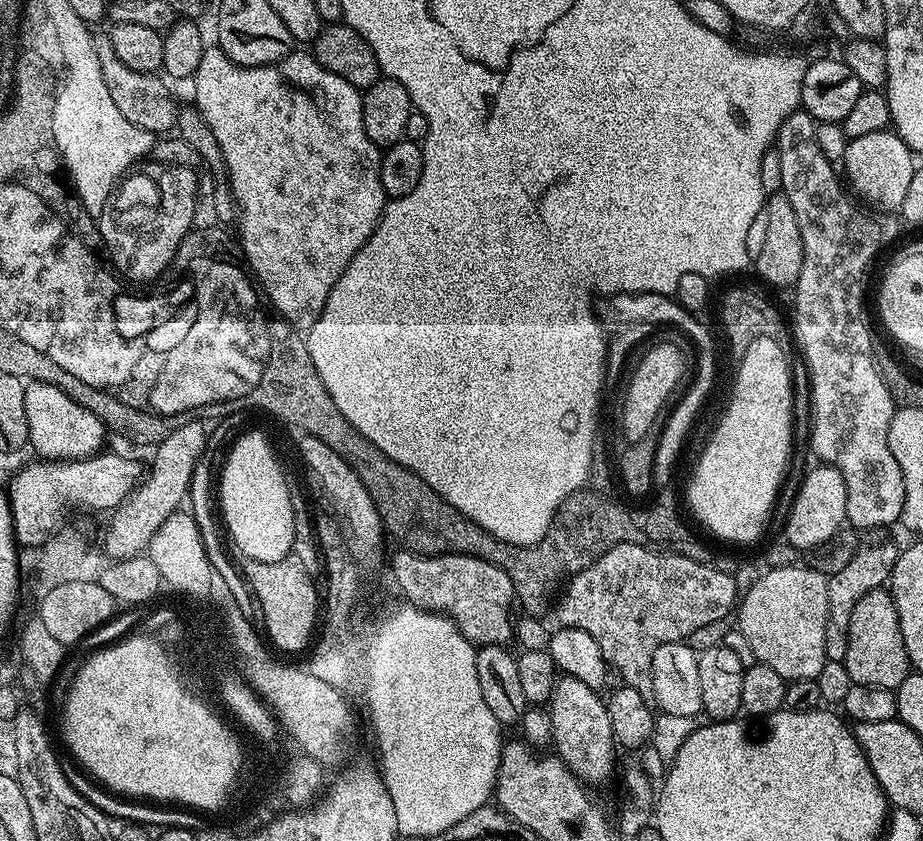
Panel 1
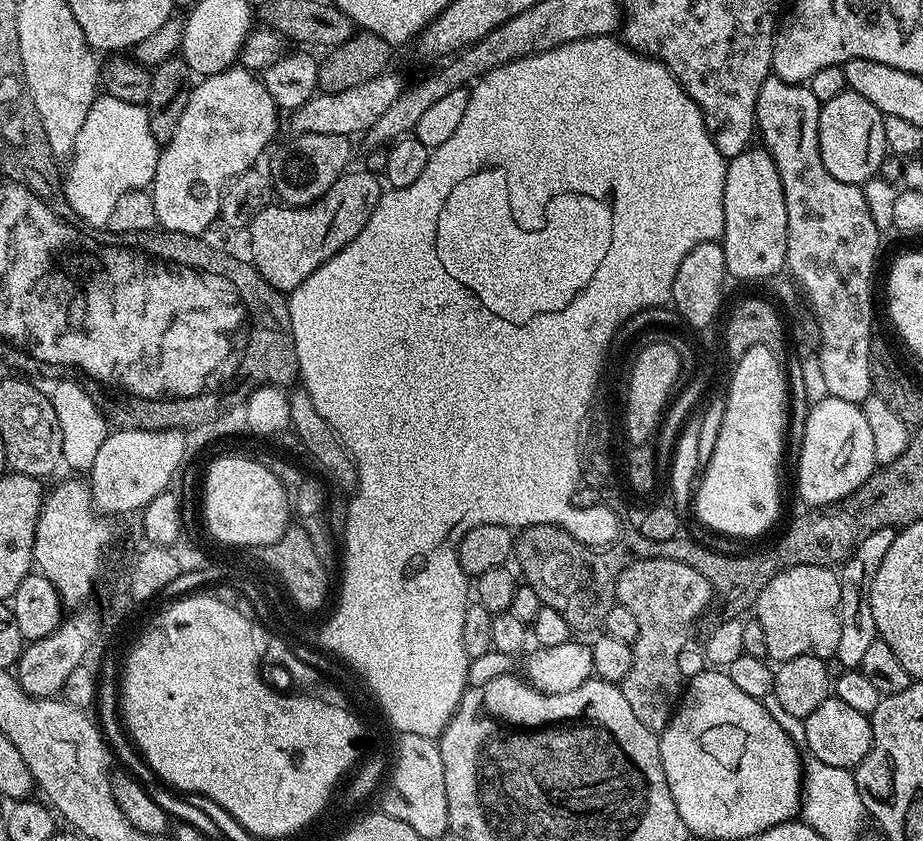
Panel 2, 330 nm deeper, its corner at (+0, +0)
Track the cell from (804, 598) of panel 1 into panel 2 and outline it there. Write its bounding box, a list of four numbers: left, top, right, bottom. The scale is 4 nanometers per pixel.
[754,566,840,662]

